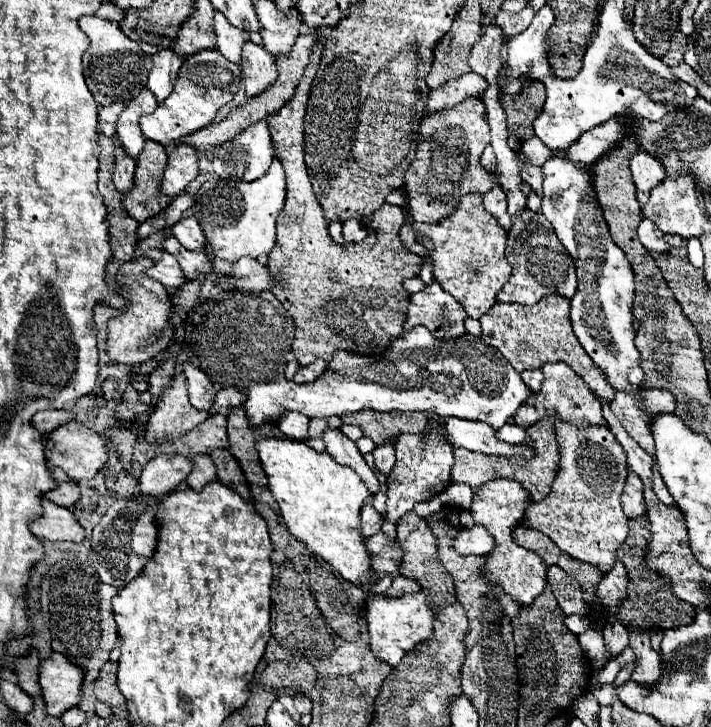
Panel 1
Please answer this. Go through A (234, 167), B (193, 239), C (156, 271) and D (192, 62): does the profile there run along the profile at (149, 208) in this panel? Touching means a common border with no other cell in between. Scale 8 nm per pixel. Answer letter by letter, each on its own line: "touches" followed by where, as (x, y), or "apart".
A: apart
B: apart
C: apart
D: touches (157, 142)

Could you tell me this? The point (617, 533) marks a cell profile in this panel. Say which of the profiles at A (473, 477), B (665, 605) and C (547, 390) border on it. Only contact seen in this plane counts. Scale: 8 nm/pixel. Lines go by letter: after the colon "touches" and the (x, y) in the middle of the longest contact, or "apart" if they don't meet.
A: touches (555, 473)
B: touches (625, 537)
C: touches (575, 424)

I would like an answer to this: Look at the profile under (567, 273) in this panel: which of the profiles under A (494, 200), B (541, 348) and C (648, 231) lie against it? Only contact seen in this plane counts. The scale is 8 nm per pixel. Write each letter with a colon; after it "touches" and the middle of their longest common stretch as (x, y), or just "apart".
A: touches (511, 225)
B: touches (536, 302)
C: apart

